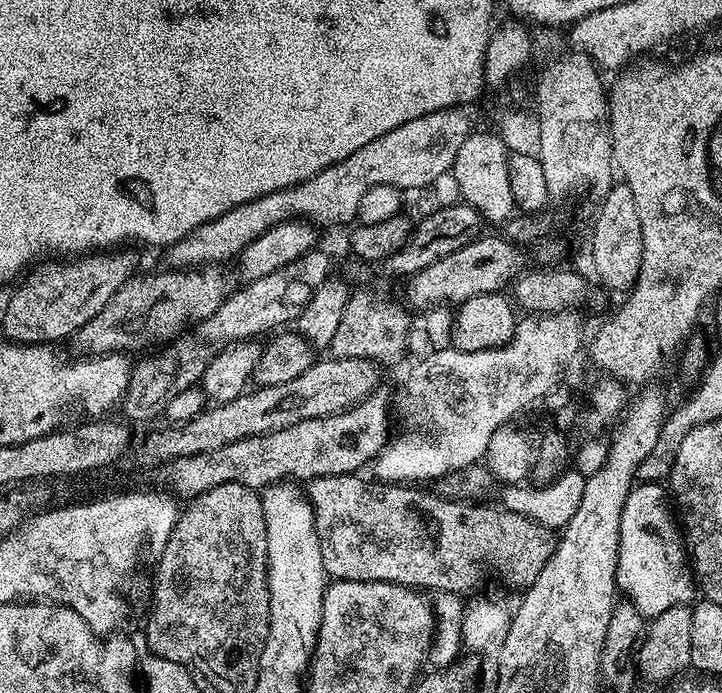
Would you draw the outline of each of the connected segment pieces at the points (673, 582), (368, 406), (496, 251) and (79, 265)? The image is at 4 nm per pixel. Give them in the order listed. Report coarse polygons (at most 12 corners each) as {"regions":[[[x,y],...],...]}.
{"regions":[[[666,492],[624,498],[616,582],[651,618],[681,603],[686,556],[658,518]],[[367,396],[163,465],[195,498],[346,476],[390,439],[388,400]],[[481,235],[410,277],[431,310],[500,292],[517,245]],[[128,251],[41,263],[8,300],[7,339],[75,336],[139,269]]]}

